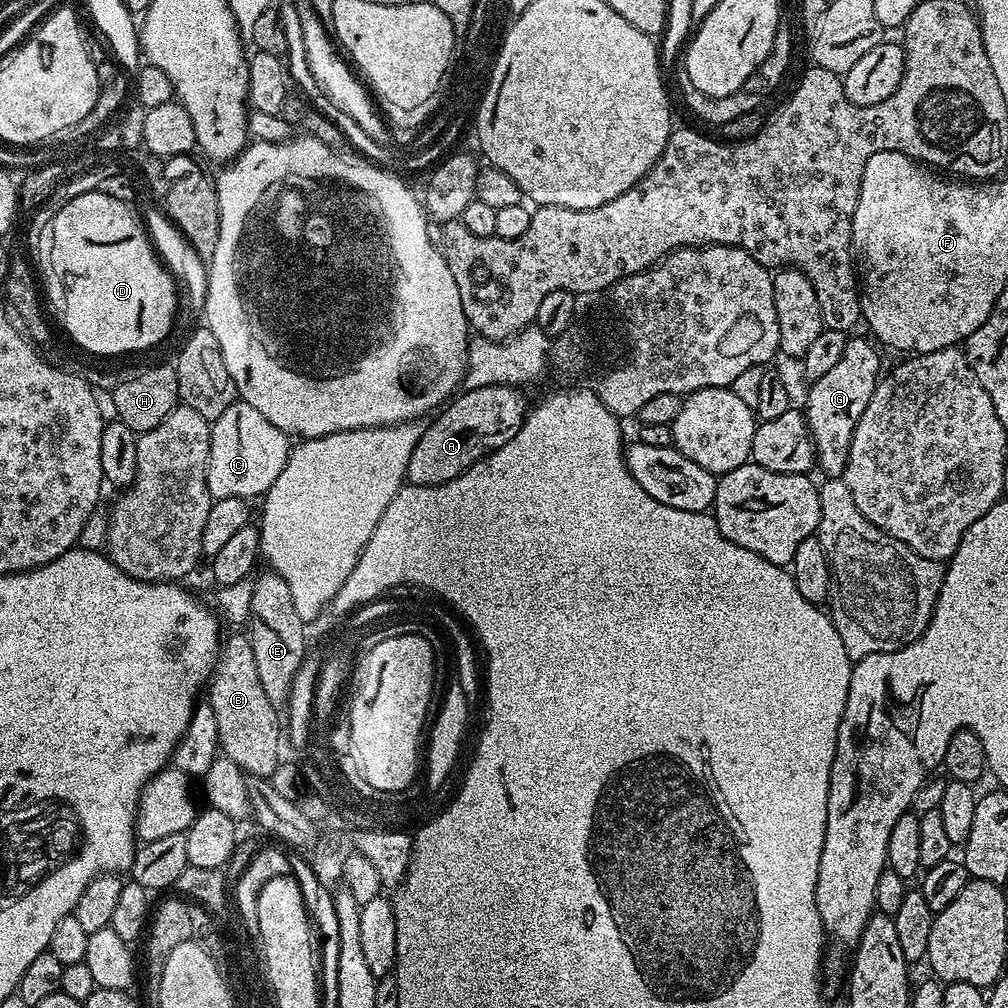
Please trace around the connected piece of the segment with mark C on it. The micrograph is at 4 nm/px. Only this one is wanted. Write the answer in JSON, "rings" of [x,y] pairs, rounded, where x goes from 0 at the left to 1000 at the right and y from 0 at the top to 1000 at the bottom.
{"rings":[[[239,397],[225,404],[209,422],[205,485],[211,497],[232,493],[248,496],[250,492],[256,494],[265,490],[290,449],[286,430],[276,427],[272,419],[267,419],[252,403]]]}

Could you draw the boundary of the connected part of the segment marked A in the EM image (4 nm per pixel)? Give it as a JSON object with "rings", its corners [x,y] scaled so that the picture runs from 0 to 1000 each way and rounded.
{"rings":[[[485,379],[477,385],[457,388],[451,395],[445,396],[432,410],[433,418],[429,422],[426,420],[422,424],[419,435],[415,435],[415,442],[411,442],[411,450],[407,450],[404,479],[415,482],[441,480],[449,476],[451,472],[458,471],[463,464],[470,462],[490,446],[502,442],[502,438],[506,438],[506,435],[510,435],[510,431],[514,431],[514,427],[520,422],[522,404],[520,405],[520,393],[515,389],[516,387],[515,384],[503,379]]]}

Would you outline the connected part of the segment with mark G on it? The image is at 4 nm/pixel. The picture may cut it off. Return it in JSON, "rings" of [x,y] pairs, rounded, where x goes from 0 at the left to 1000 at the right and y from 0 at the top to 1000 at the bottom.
{"rings":[[[842,336],[839,351],[835,351],[835,359],[826,363],[823,371],[815,371],[815,375],[805,378],[803,384],[806,386],[802,389],[800,416],[810,446],[810,460],[825,474],[836,469],[851,415],[855,415],[855,407],[859,407],[875,372],[873,353],[869,350],[870,342],[864,336],[861,337]]]}

